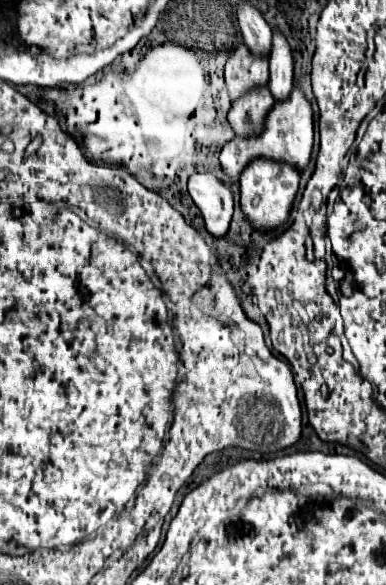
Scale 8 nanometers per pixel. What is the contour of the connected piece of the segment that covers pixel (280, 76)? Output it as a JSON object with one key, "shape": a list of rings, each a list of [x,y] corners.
{"shape":[[[279,30],[273,32],[273,50],[271,50],[271,78],[269,92],[275,102],[287,100],[293,90],[293,58],[287,40]]]}

